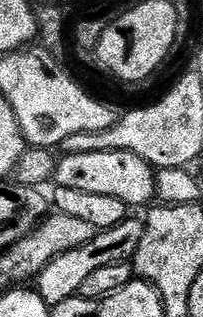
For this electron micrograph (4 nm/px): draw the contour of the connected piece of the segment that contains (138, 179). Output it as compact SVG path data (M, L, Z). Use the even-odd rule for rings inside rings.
M89 150L88 152L68 152L60 155L55 161L54 183L61 188L85 190L86 193L109 194L121 198L128 206L135 204L150 205L156 199L156 169L145 158L129 150Z

